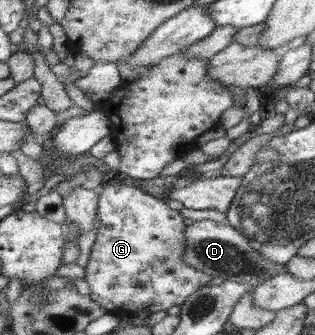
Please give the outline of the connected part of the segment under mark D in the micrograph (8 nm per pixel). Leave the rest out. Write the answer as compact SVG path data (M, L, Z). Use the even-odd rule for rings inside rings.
M213 220L193 222L185 231L185 245L187 245L183 256L185 265L207 273L213 278L222 277L224 281L249 284L250 289L265 284L273 276L287 273L287 265L277 265L271 259L263 259L263 255L255 251L254 246L247 241L247 237L228 224L213 222Z

